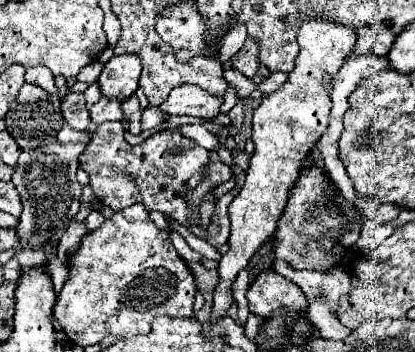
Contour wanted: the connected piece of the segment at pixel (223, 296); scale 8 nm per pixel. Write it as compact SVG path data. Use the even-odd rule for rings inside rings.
M314 18L306 20L300 26L298 44L300 54L296 58L294 70L288 74L288 80L276 92L264 96L262 104L254 110L252 116L252 140L256 150L250 158L246 182L228 206L228 218L232 224L228 238L230 250L220 258L218 264L220 282L216 284L214 292L214 304L210 314L212 324L224 318L234 304L234 296L230 290L232 282L236 280L238 272L246 268L258 248L274 236L278 220L288 202L288 192L300 176L300 166L328 128L328 114L332 108L328 96L328 78L332 78L350 56L356 44L356 32L350 26L334 24L324 18Z

